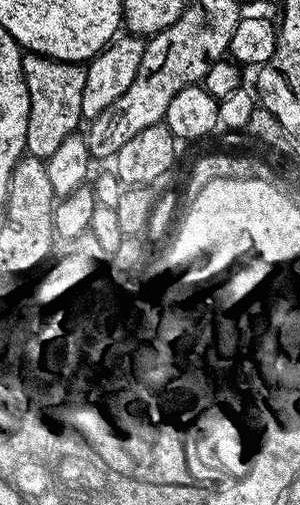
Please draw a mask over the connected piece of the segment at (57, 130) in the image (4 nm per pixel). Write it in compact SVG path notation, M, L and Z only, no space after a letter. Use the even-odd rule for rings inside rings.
M28 53L22 63L26 87L30 91L30 115L26 127L26 153L46 159L82 124L82 91L86 87L87 68L74 61L55 61L39 53Z

